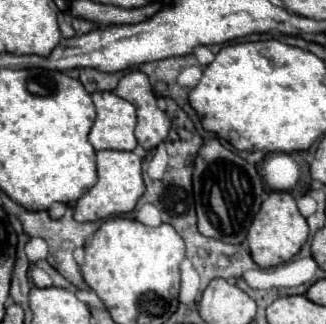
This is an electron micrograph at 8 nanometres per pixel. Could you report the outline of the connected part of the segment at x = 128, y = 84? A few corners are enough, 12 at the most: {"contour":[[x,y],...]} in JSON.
{"contour":[[139,70],[119,80],[115,94],[137,108],[137,142],[159,146],[171,120],[157,108]]}

